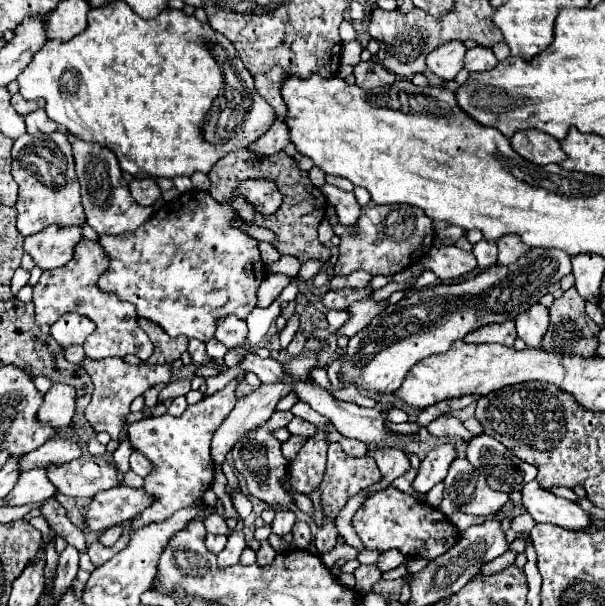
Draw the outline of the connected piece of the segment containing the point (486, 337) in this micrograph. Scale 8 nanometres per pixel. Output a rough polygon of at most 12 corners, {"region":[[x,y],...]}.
{"region":[[514,321],[484,325],[468,333],[468,343],[516,341]]}

